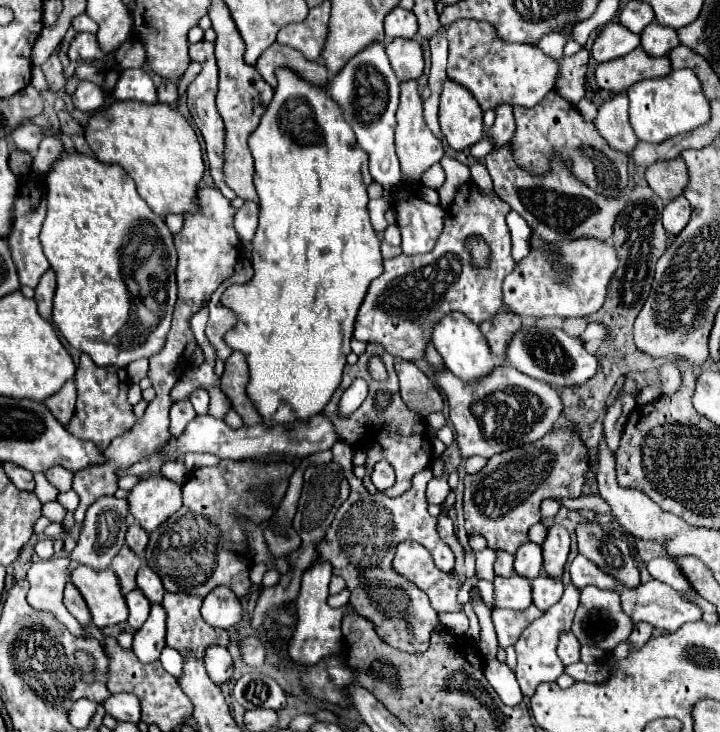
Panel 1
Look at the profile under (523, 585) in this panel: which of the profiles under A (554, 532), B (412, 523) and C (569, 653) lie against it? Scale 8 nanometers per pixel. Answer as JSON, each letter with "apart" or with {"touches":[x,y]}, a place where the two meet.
{"A":"apart","B":"apart","C":"apart"}

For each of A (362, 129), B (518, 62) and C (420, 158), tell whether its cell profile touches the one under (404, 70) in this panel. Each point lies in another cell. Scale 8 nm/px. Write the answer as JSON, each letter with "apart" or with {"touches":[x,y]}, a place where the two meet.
{"A":{"touches":[390,62]},"B":"apart","C":{"touches":[408,79]}}

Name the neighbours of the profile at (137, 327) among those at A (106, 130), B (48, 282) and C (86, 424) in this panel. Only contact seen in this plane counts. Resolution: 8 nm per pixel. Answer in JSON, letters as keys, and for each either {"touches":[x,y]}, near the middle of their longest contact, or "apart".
{"A":{"touches":[134,183]},"B":{"touches":[54,292]},"C":{"touches":[99,365]}}

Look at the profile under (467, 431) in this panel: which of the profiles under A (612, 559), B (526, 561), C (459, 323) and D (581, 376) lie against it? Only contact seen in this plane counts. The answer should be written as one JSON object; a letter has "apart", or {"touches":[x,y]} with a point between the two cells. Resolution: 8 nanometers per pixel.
{"A":"apart","B":"apart","C":{"touches":[466,380]},"D":{"touches":[530,376]}}

